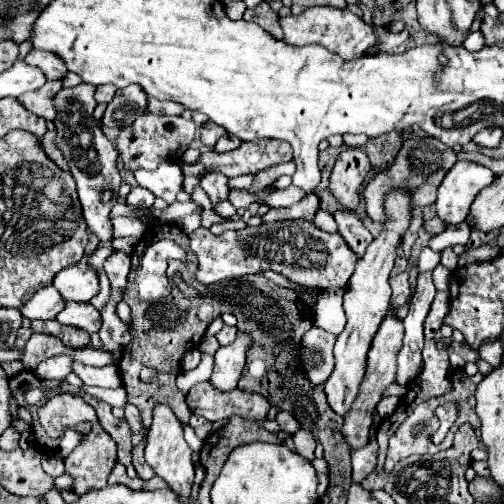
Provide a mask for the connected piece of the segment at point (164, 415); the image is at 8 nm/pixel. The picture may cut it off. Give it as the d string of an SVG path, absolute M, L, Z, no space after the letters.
M157 404L153 408L153 424L147 432L147 440L145 440L145 460L149 462L149 466L155 470L157 476L161 476L175 494L181 496L189 496L191 484L193 484L193 462L191 462L191 448L183 438L183 426L177 420L177 416L171 412L169 406L165 404Z

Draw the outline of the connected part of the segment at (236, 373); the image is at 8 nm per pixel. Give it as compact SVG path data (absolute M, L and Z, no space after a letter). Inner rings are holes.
M237 332L237 338L229 346L221 346L215 352L215 368L211 374L211 384L219 390L233 390L245 370L253 338L247 332Z

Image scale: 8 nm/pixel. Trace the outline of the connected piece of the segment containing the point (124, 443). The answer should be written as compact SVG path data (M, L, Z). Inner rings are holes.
M81 390L81 398L95 408L97 418L101 427L114 439L117 444L117 461L125 466L131 464L132 461L132 441L131 432L129 432L129 424L126 420L119 420L111 414L111 406L89 396L87 392Z

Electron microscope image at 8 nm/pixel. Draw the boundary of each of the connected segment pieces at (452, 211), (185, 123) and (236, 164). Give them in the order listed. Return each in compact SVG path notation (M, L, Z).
M459 160L445 176L445 180L439 186L439 196L437 196L437 216L445 222L445 224L459 224L467 218L469 214L469 206L475 200L475 196L479 194L479 190L483 190L485 186L489 186L495 180L495 172L489 170L487 166L481 166L477 162L469 162L469 160Z
M143 114L131 126L121 128L119 136L115 138L115 148L119 152L119 162L125 170L157 170L161 162L179 162L183 152L189 148L195 136L195 122L183 116L155 116Z
M255 140L255 142L243 142L239 148L231 150L231 152L225 152L225 154L217 154L213 150L209 152L203 152L201 160L197 164L191 164L191 166L183 166L183 172L185 172L185 192L193 192L193 188L199 184L199 180L203 178L205 172L209 170L219 170L223 172L227 178L233 178L233 176L243 176L243 174L257 174L259 170L265 170L273 164L279 164L279 162L287 162L293 158L293 150L287 142L283 140Z

